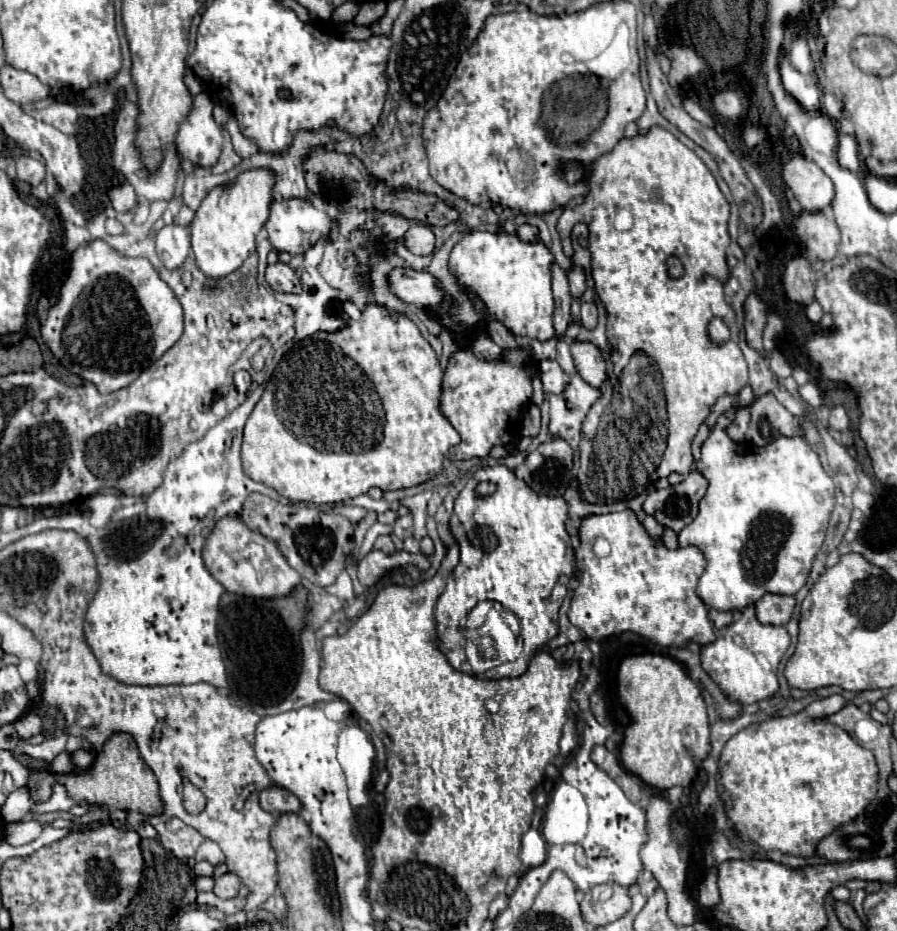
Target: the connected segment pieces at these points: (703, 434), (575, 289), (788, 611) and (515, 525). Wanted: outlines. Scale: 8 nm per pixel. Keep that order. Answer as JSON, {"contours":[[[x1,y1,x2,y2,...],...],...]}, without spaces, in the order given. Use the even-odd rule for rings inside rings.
{"contours":[[[704,423,700,429,698,429,698,433,696,433,696,437,694,437,694,441,692,441,692,455,694,455,694,459,698,461,700,459,700,447,702,447,702,443,704,443,704,439,708,437,708,425]],[[572,267,572,271,568,271,568,283,570,283,570,293,574,299,580,299,584,289,586,289,586,279,584,279,584,271,580,267]],[[764,595,756,603,756,617,760,623,768,625,786,625,794,611,794,597,792,595]],[[506,465,482,467,468,479,454,501,450,519,450,531,460,545,460,563,448,577,448,585,436,609,438,639,442,639,440,649,454,669,468,671,466,653,460,645,460,627,466,615,464,629,474,629,484,623,492,605,498,609,504,605,518,617,504,615,516,635,518,657,490,670,490,679,522,675,536,649,544,647,552,635,558,635,558,609,566,595,566,587,560,585,566,585,572,575,568,543,562,539,568,537,566,519,568,505,562,497,546,497,530,491,530,487],[480,481,496,483,496,491,486,497,476,495,476,485]]]}

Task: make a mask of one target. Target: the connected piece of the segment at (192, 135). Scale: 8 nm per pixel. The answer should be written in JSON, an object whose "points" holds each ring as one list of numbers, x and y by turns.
{"points":[[206,93,194,97,194,107,176,135,176,151,198,167,214,167,222,153,222,127,212,117,212,101]]}

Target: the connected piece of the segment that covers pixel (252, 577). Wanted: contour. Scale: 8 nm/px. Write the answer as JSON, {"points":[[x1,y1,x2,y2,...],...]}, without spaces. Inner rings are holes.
{"points":[[224,517,216,523,214,531,206,539,202,557,210,575,214,575,226,591,244,597,276,599,290,595,290,591,294,591,294,587,302,581,298,571,286,563,278,545,264,535,250,531,240,517]]}

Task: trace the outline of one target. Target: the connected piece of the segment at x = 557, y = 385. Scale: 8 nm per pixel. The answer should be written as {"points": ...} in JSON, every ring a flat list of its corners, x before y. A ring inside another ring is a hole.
{"points":[[550,359,540,361,538,371,540,371,540,379,542,379,546,395,564,391,566,383,568,383,568,377,566,377,566,373,560,369,560,365,556,361,550,361]]}

